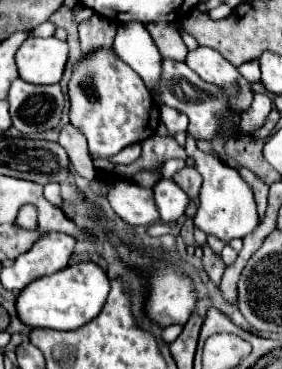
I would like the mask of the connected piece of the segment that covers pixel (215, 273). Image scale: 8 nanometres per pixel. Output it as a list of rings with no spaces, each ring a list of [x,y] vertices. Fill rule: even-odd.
[[[209,247],[203,249],[203,269],[207,271],[207,275],[209,275],[209,279],[213,281],[213,285],[219,287],[221,275],[223,275],[223,271],[225,271],[225,263],[219,261]]]

